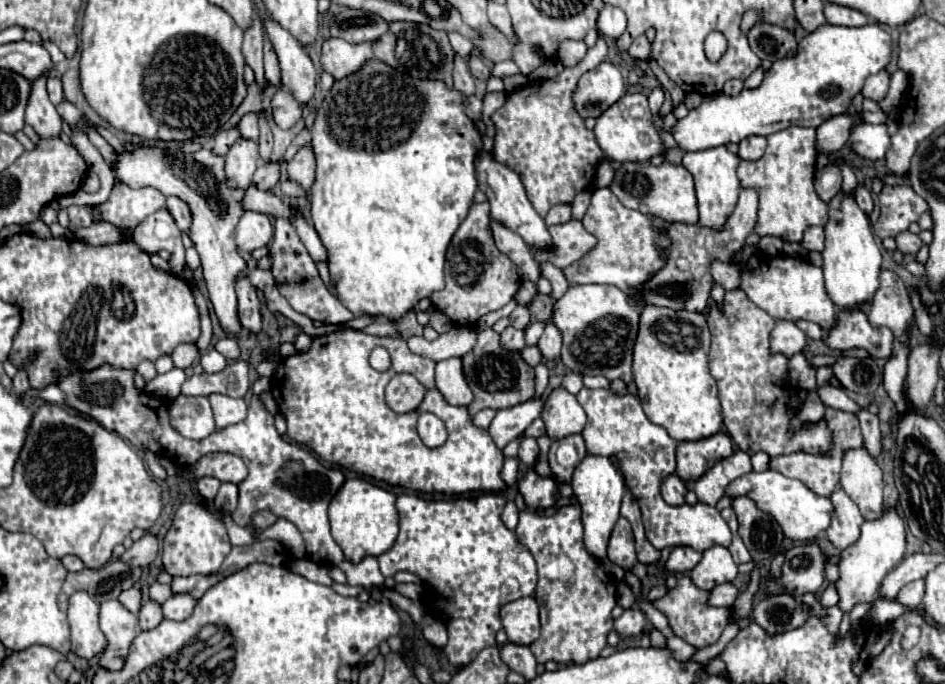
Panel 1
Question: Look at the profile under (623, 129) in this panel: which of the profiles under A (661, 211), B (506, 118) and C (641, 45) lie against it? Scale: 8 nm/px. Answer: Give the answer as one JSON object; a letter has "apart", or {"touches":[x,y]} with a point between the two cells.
{"A":{"touches":[635,161]},"B":{"touches":[596,142]},"C":"apart"}

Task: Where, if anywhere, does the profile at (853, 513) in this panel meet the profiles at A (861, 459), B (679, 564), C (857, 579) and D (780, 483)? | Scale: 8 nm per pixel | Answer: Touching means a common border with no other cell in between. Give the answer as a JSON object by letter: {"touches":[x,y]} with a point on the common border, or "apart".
{"A":{"touches":[854,503]},"B":"apart","C":{"touches":[857,539]},"D":{"touches":[832,514]}}

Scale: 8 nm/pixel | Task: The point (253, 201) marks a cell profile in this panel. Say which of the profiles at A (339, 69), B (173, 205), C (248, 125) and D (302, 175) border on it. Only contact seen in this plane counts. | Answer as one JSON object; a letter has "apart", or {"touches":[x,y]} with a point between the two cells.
{"A":"apart","B":"apart","C":"apart","D":"apart"}

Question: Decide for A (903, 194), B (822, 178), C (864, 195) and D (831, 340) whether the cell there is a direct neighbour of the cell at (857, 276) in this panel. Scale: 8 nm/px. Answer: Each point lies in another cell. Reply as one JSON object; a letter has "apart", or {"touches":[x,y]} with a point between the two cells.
{"A":{"touches":[873,231]},"B":{"touches":[832,196]},"C":{"touches":[858,205]},"D":{"touches":[849,307]}}

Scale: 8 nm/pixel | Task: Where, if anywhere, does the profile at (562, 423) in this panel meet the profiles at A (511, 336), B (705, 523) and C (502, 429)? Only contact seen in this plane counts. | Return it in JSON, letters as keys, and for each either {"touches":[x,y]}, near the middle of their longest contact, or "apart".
{"A":"apart","B":{"touches":[584,411]},"C":{"touches":[542,407]}}

